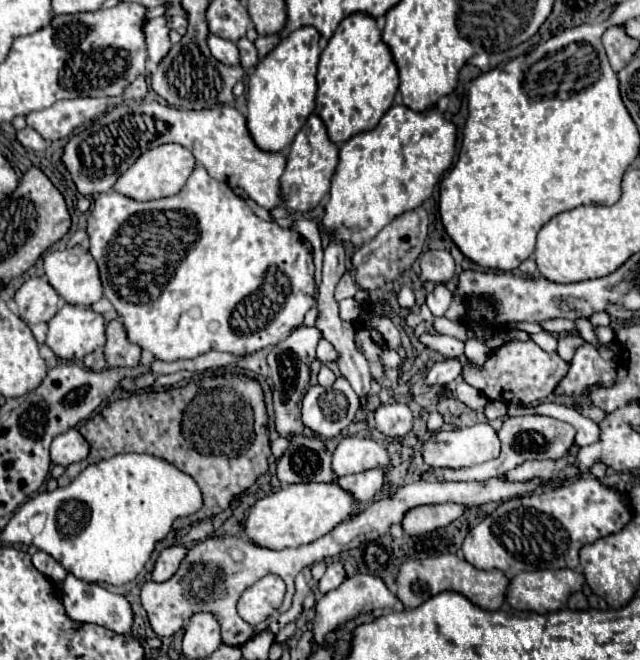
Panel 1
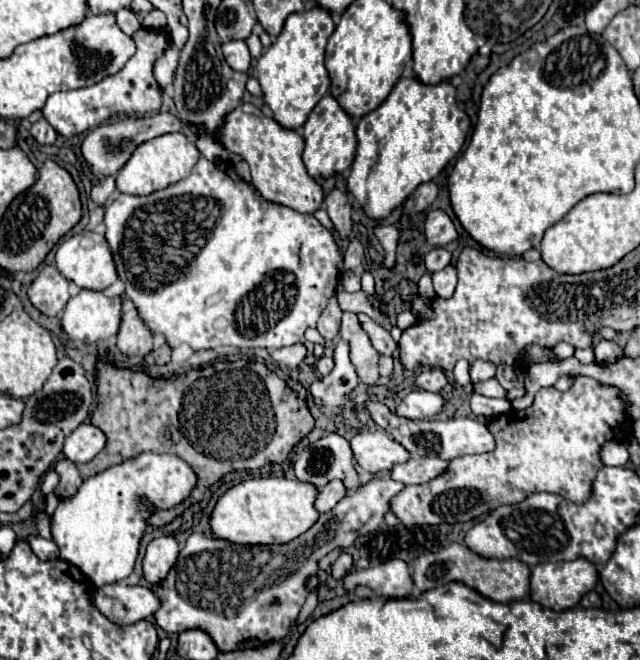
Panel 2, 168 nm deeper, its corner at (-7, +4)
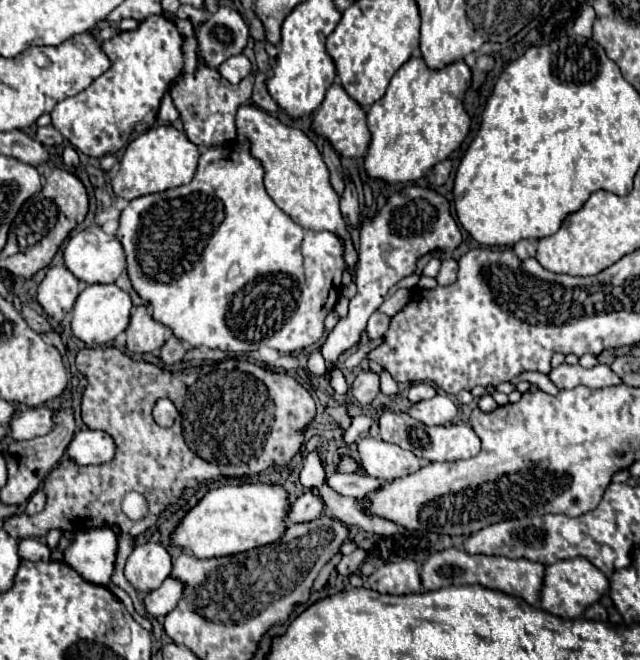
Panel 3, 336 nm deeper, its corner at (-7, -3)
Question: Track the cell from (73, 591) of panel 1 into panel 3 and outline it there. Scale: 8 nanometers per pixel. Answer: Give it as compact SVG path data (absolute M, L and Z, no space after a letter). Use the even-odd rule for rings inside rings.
M167 577L167 581L163 581L163 585L151 593L147 593L147 597L143 599L143 605L145 605L145 611L159 619L159 617L165 617L171 609L175 609L179 597L181 597L181 591L183 591L183 585L179 585L179 581Z

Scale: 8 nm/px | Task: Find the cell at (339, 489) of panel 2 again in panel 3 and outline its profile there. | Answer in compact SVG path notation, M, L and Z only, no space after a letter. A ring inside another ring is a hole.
M305 491L297 501L293 501L289 521L305 523L305 521L313 521L313 519L321 517L321 513L323 513L323 501L317 495L313 495L311 491Z

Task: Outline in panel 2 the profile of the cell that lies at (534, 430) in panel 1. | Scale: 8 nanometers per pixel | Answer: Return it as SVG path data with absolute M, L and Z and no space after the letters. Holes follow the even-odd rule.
M411 458L389 470L389 478L403 484L423 484L447 470L447 462L441 458Z

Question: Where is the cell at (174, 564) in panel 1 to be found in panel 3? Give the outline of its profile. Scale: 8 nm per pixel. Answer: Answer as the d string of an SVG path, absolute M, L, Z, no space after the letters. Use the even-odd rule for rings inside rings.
M159 543L135 547L125 565L125 577L137 591L159 589L171 573L171 555Z

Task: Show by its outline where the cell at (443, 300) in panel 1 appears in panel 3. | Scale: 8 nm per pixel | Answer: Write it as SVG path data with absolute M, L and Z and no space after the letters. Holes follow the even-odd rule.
M443 259L441 271L437 275L437 283L441 287L447 287L447 285L453 285L455 281L457 281L457 261L455 259Z

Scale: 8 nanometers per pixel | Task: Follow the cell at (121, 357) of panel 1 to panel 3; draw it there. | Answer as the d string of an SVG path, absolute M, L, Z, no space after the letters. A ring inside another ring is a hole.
M141 305L133 311L127 327L127 351L151 353L165 343L165 327L159 325Z

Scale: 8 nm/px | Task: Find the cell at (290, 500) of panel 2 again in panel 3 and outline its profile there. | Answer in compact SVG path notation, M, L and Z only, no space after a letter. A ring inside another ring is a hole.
M225 485L209 491L183 517L181 525L171 535L171 541L173 545L181 545L185 551L193 551L193 555L199 559L243 553L279 541L287 531L289 507L289 493L279 485Z

